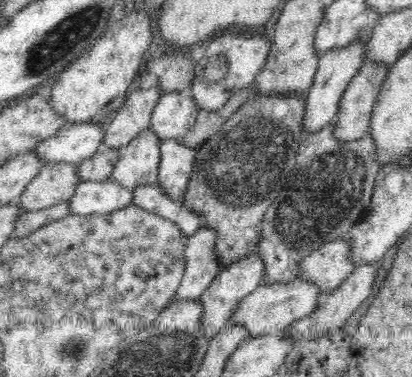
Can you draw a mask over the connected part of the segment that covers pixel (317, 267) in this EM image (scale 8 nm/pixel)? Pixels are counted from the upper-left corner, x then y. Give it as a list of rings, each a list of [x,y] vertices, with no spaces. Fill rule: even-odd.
[[[346,239],[325,243],[297,259],[296,276],[314,284],[322,294],[337,289],[355,268],[347,259],[348,252]]]

